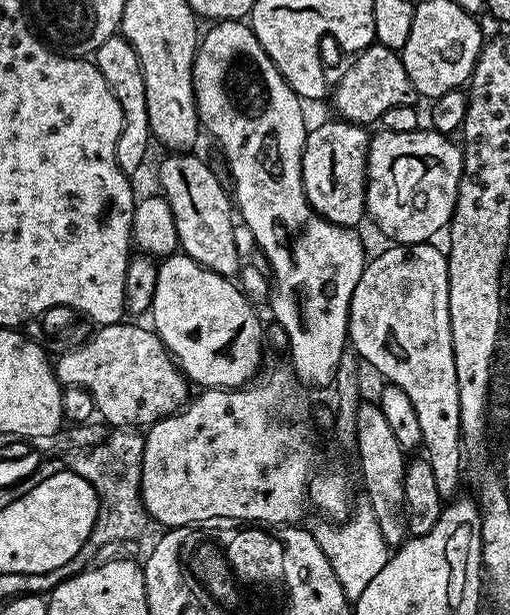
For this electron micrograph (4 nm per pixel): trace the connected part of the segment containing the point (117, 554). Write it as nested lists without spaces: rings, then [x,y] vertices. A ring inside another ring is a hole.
[[[103,422],[74,425],[71,431],[73,432],[69,436],[70,442],[85,449],[70,458],[67,464],[68,471],[79,474],[79,478],[87,478],[87,482],[91,482],[91,486],[97,491],[100,508],[97,511],[92,534],[80,548],[79,554],[70,562],[56,568],[64,579],[69,579],[70,576],[75,576],[92,565],[93,558],[98,552],[102,563],[136,557],[137,548],[129,542],[139,539],[146,532],[147,524],[151,522],[141,498],[144,435],[133,426],[111,431],[110,427]],[[109,432],[113,433],[109,436]],[[93,445],[95,445],[94,448],[87,448]]]

